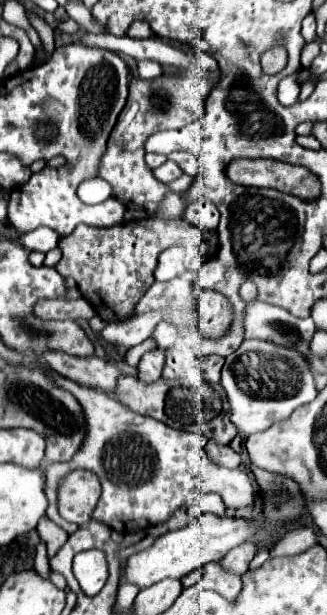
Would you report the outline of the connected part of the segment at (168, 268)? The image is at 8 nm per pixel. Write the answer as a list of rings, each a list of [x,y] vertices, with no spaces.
[[[170,247],[166,249],[160,259],[158,259],[158,267],[154,271],[154,277],[156,281],[166,281],[166,279],[172,279],[172,277],[178,277],[180,273],[186,271],[184,267],[184,247]]]

